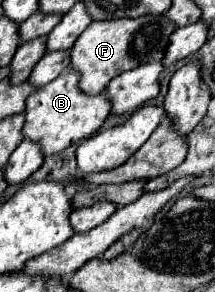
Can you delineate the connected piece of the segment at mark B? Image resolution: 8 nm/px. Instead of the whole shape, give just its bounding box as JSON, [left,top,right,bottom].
[23,71,111,155]

